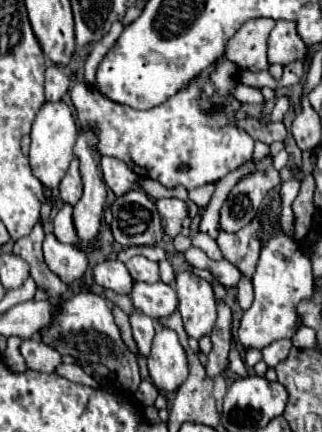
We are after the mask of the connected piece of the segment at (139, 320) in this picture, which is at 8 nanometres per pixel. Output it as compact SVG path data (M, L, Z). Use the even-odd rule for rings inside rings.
M135 312L129 316L133 326L133 338L137 342L139 352L147 358L151 352L151 342L155 336L155 322L149 316L143 316L143 312Z

